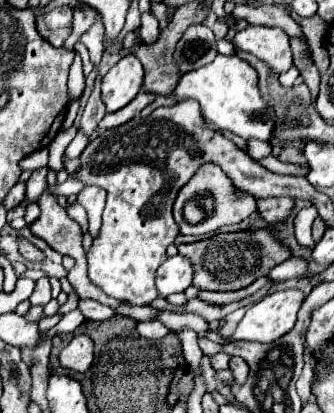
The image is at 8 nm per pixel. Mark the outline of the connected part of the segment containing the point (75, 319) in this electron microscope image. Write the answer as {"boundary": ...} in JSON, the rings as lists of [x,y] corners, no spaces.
{"boundary":[[[72,310],[72,312],[64,314],[62,320],[48,332],[48,338],[52,338],[52,336],[58,334],[58,332],[74,332],[82,322],[84,322],[82,312],[80,312],[80,310]]]}

